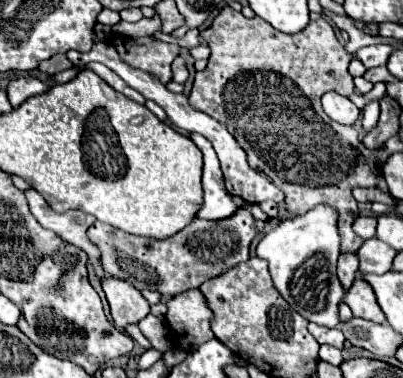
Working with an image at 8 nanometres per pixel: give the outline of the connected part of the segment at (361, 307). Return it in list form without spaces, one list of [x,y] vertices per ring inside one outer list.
[[[357,276],[353,280],[353,286],[345,294],[343,300],[349,304],[353,316],[359,316],[359,318],[365,318],[365,320],[371,320],[371,322],[379,322],[379,324],[385,322],[383,310],[379,308],[377,300],[375,300],[373,288],[361,276]]]

